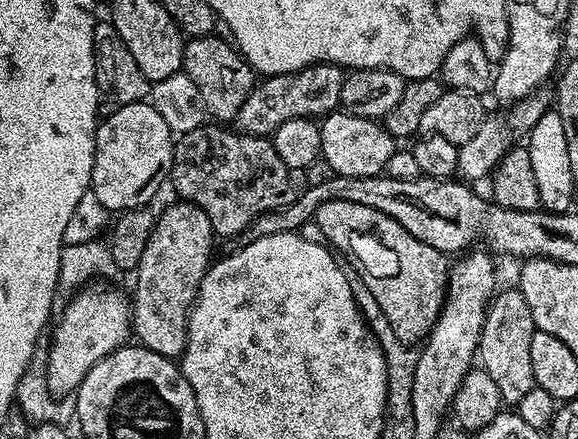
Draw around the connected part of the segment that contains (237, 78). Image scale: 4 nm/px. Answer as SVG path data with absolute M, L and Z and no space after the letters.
M219 35L193 36L184 45L183 72L190 82L198 86L202 94L205 113L216 122L235 121L238 110L242 110L242 102L246 102L254 87L254 73L247 60L227 39L219 40Z

